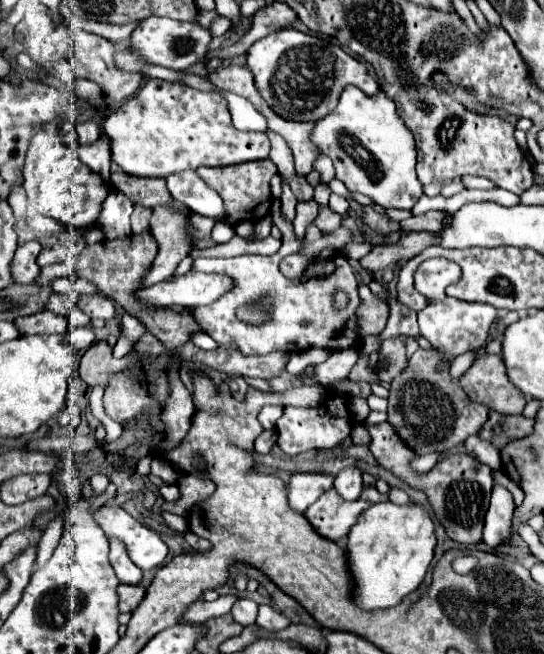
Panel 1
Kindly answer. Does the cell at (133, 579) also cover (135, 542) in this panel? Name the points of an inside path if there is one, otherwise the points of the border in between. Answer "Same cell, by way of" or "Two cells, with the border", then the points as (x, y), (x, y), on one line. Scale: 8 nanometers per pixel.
Two cells, with the border (109, 540), (120, 540), (125, 545), (126, 553), (128, 554), (128, 557), (132, 560), (132, 563), (134, 563), (134, 565), (137, 565), (143, 572)

